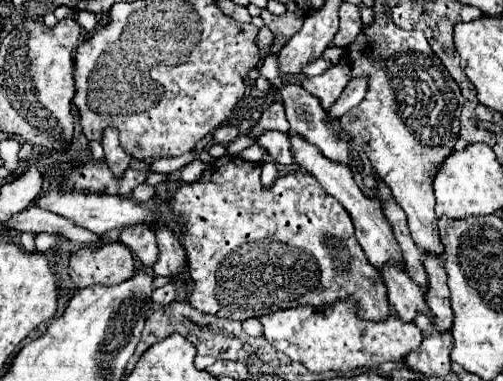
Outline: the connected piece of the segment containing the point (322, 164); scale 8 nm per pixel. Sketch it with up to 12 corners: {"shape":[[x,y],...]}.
{"shape":[[291,137],[297,165],[351,215],[355,237],[377,269],[403,253],[377,201],[347,165]]}

